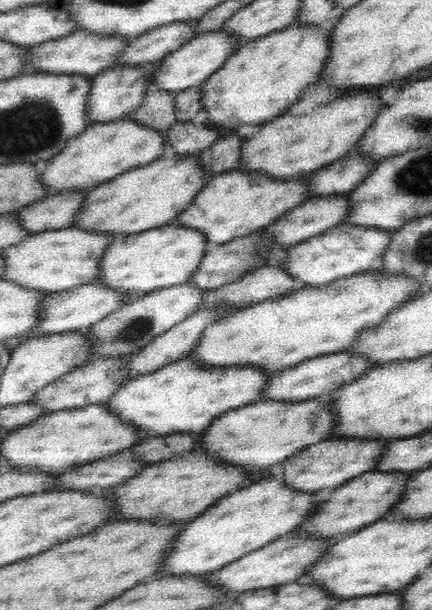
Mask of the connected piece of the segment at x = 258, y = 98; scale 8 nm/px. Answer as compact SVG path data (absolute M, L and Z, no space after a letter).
M308 24L292 25L268 35L242 40L238 51L212 73L200 88L209 125L240 127L246 123L265 124L282 116L290 105L303 99L306 89L317 83L330 53L330 28Z

